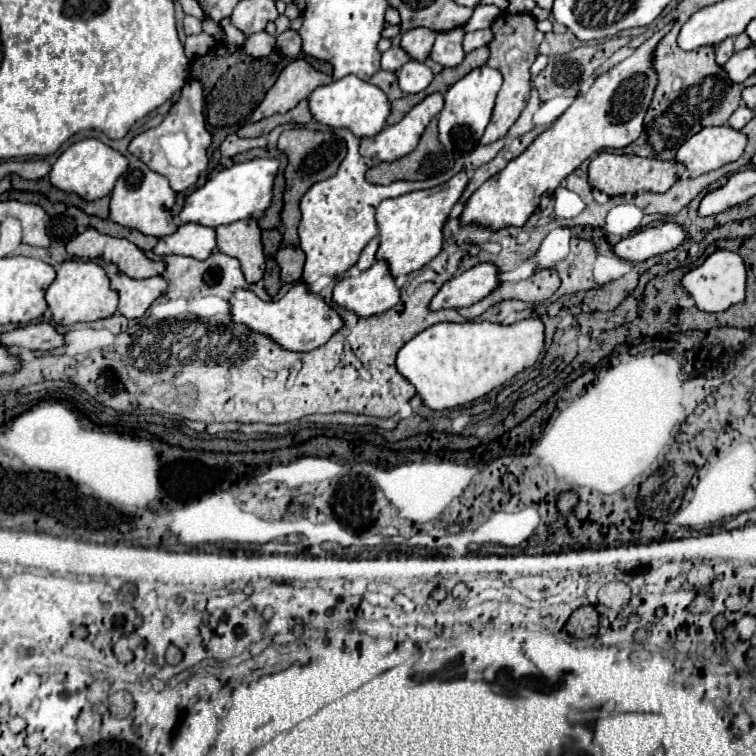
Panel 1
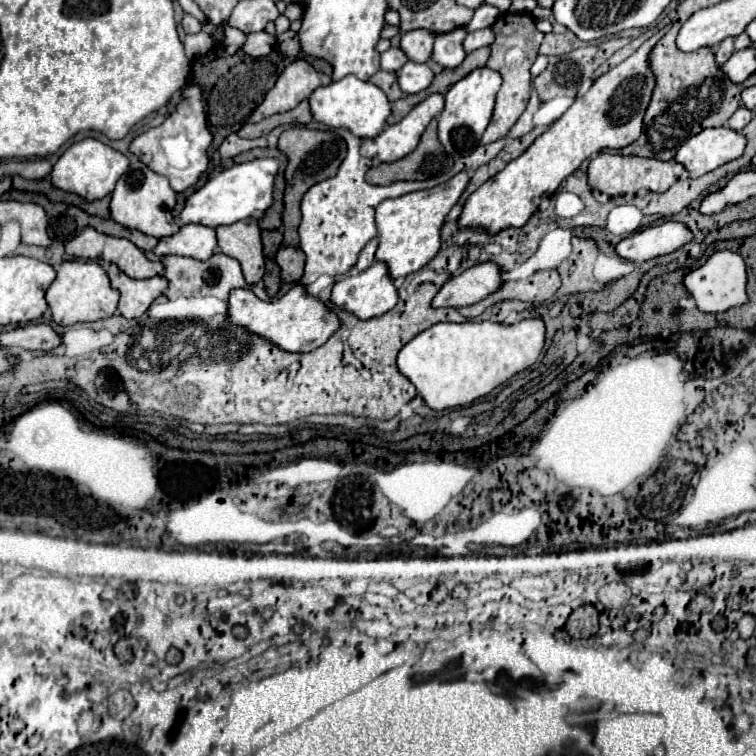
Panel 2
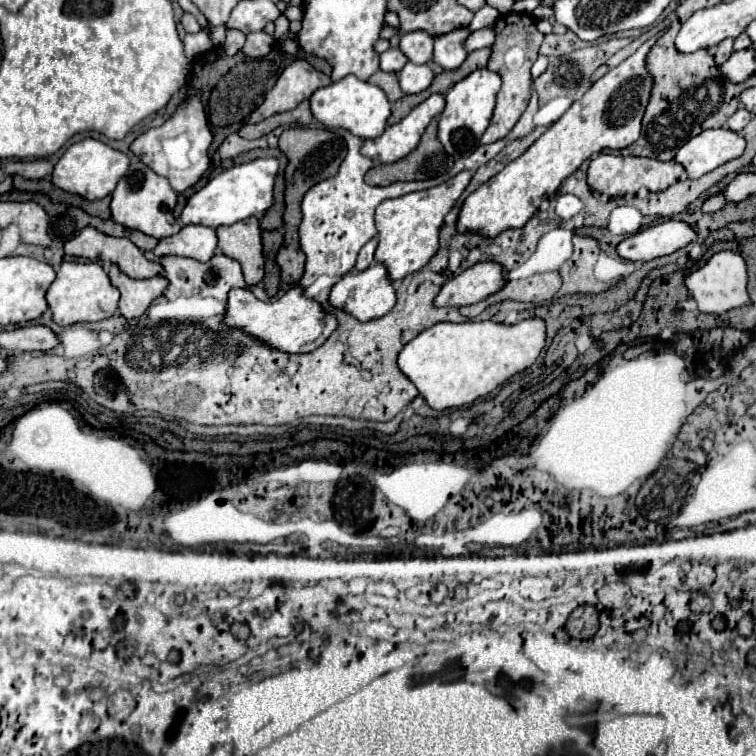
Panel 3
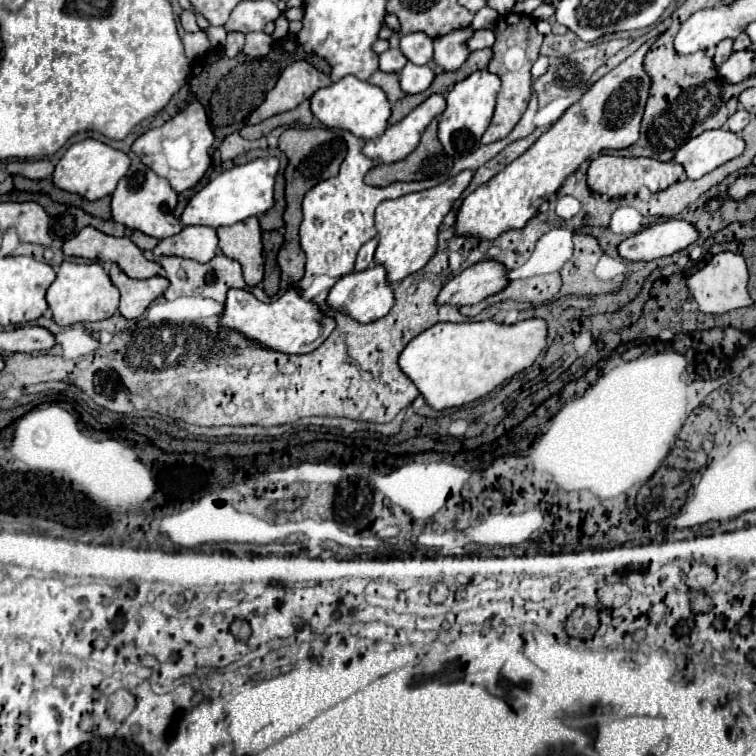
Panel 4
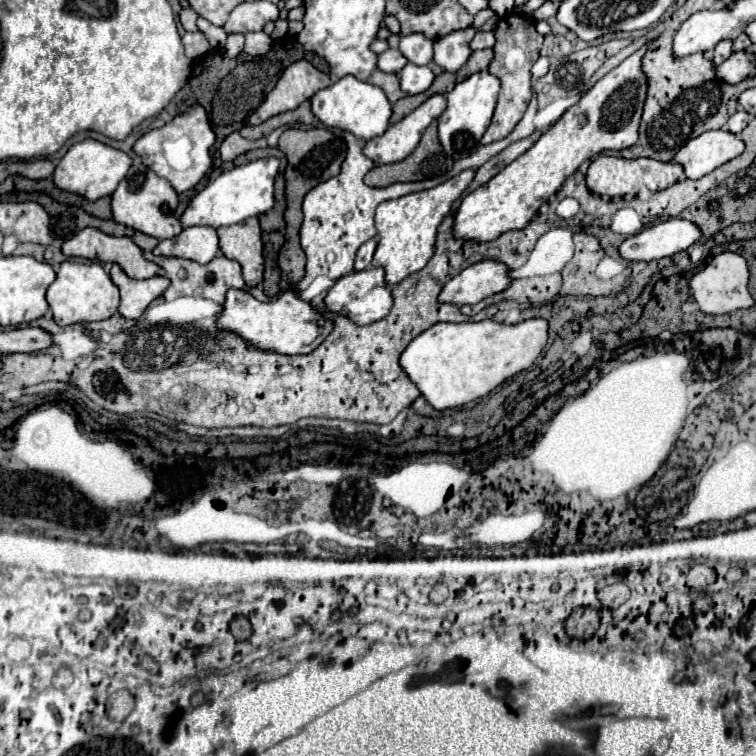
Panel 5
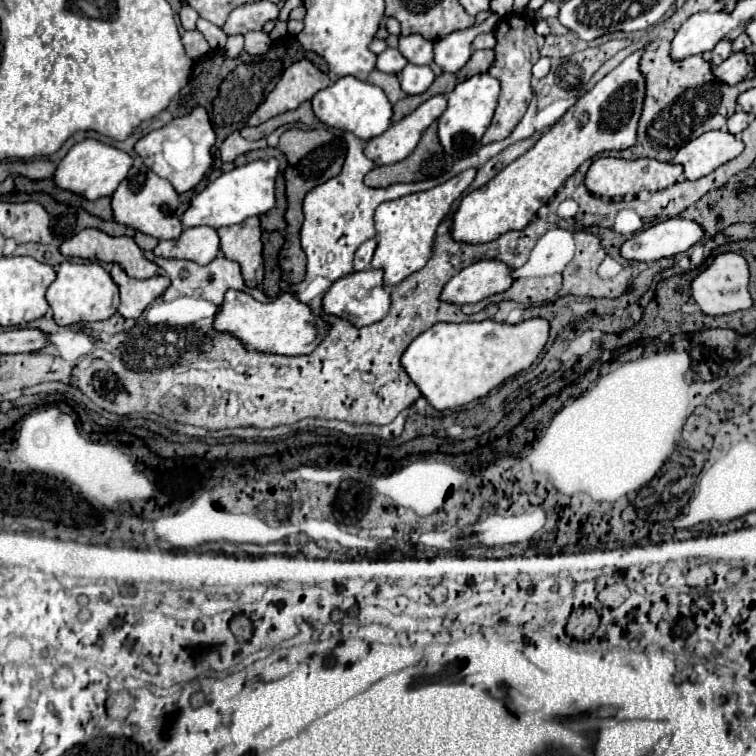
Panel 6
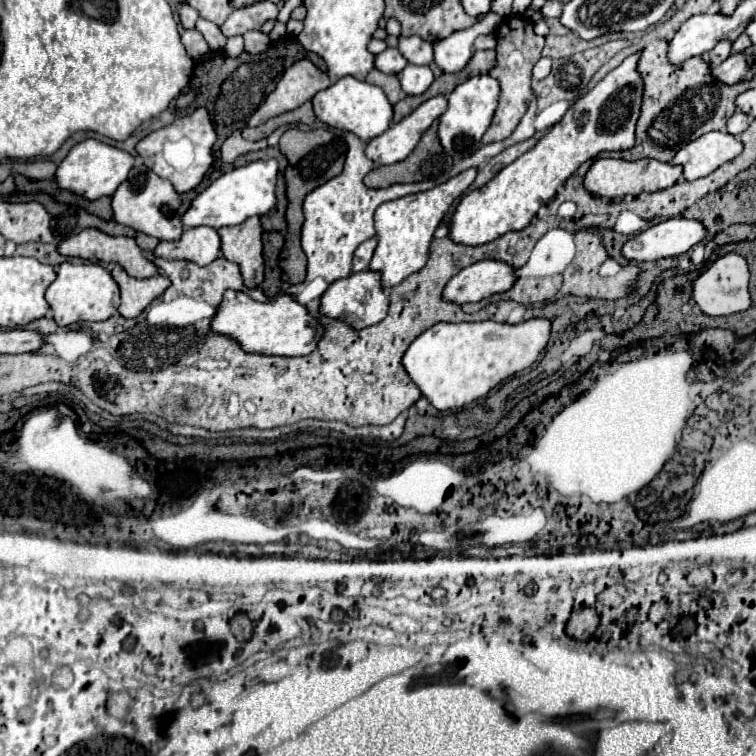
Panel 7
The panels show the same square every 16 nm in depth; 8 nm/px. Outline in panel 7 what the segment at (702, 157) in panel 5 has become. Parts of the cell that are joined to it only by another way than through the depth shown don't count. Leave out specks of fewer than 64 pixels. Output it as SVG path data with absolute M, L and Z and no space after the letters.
M708 132L680 148L674 156L674 164L684 168L686 180L698 180L734 160L740 152L742 142L736 136L728 136L728 132Z

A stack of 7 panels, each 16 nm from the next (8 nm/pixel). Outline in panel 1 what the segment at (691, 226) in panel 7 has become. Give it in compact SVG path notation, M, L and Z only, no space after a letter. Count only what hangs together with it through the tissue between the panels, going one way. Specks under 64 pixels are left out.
M662 222L658 226L642 228L628 238L620 240L614 246L614 252L630 262L644 262L648 258L654 258L658 254L666 254L670 250L676 250L682 246L690 234L686 228L678 222Z

